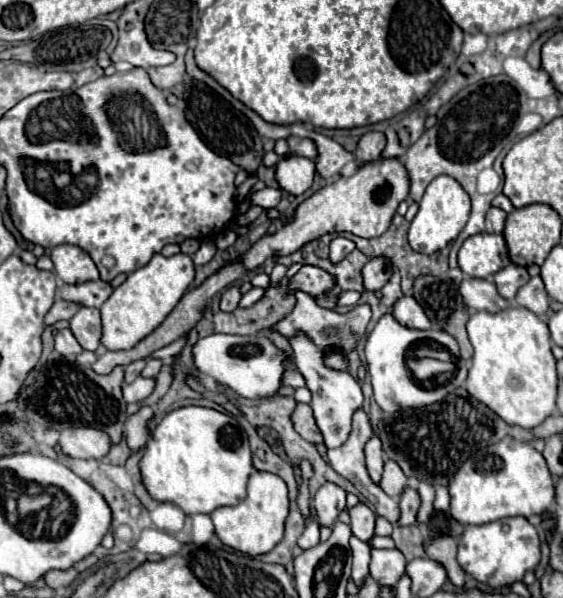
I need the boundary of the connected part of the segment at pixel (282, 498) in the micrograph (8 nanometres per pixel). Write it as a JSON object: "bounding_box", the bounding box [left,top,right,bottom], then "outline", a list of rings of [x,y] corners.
{"bounding_box":[211,471,289,557],"outline":[[[255,471],[249,477],[247,485],[247,497],[231,507],[219,507],[211,513],[215,533],[217,537],[235,551],[247,553],[251,557],[269,553],[281,539],[283,539],[283,527],[285,519],[289,515],[289,497],[287,497],[287,485],[277,475],[267,475],[263,471]]]}

